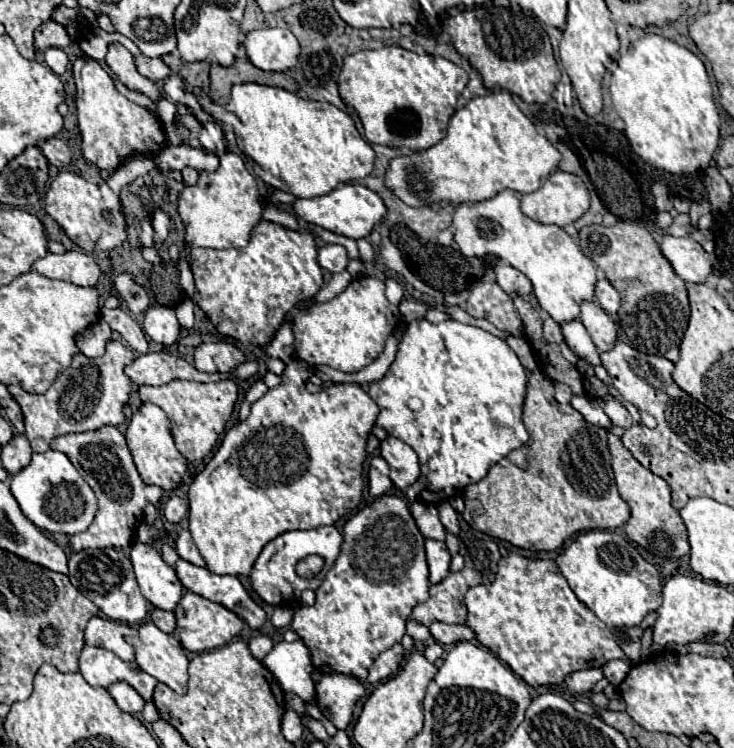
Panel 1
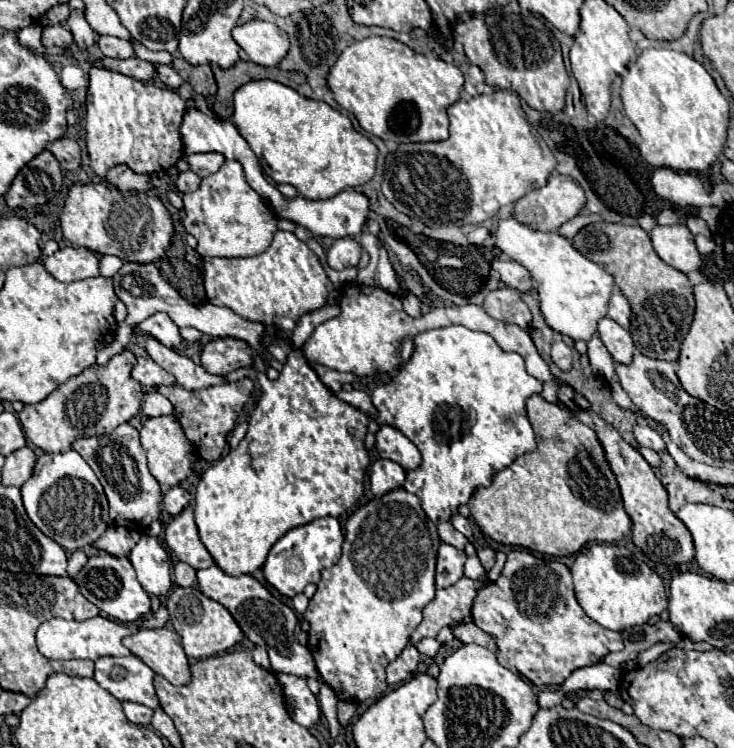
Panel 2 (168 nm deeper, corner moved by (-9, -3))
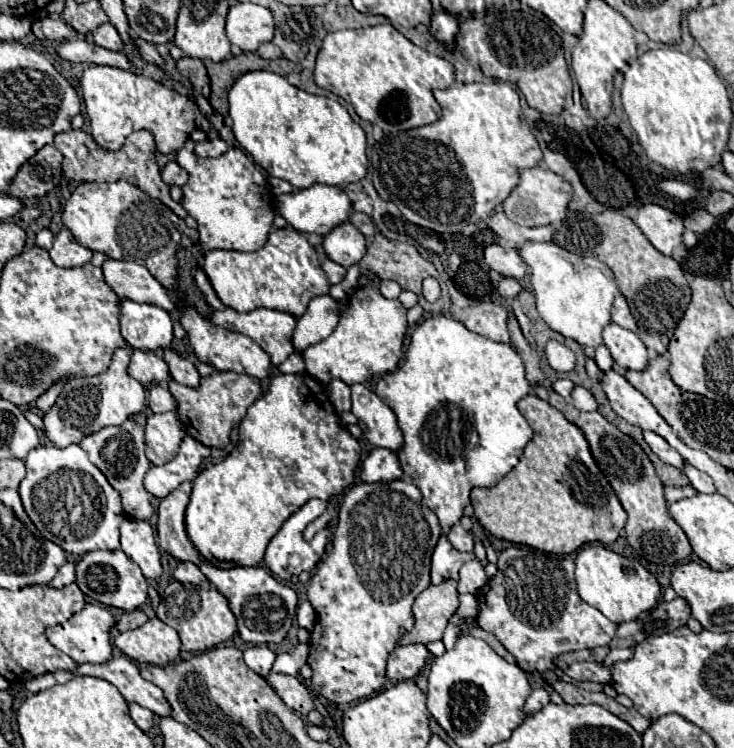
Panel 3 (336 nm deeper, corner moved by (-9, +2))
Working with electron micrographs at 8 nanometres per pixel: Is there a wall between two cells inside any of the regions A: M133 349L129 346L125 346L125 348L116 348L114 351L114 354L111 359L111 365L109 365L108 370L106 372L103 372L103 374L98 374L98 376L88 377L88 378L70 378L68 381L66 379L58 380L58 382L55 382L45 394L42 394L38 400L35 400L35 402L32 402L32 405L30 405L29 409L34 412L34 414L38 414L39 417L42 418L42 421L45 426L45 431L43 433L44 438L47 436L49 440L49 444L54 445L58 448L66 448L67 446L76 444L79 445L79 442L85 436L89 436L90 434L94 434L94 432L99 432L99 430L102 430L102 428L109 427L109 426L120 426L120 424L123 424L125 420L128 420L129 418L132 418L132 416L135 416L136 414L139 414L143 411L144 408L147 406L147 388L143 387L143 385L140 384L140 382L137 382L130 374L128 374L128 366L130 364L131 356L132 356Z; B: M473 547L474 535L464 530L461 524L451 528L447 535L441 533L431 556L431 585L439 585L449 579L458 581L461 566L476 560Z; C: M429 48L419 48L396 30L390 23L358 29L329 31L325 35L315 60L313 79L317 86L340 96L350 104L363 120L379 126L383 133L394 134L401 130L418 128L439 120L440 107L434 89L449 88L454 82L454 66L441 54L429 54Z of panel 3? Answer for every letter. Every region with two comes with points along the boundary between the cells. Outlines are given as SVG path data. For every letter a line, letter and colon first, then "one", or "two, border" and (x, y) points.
A: two, border (66, 381), (47, 411), (43, 413), (35, 406), (32, 406)
B: two, border (446, 535), (448, 541), (456, 549), (472, 553)
C: one

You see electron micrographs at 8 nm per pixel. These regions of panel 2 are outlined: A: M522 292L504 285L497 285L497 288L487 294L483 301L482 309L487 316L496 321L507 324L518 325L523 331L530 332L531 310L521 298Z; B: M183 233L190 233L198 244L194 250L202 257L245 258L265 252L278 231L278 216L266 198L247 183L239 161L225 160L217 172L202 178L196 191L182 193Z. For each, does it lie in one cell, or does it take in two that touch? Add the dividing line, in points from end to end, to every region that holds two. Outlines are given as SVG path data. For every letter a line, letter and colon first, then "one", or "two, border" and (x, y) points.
A: one
B: one

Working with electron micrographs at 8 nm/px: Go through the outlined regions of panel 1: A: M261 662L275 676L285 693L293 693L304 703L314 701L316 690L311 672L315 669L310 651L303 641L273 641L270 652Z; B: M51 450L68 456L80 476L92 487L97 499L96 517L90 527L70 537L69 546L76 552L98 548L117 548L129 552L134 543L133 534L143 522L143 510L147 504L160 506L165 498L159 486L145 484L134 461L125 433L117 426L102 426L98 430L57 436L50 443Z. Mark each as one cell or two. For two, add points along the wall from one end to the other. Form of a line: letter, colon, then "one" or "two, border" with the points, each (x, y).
A: one
B: one

